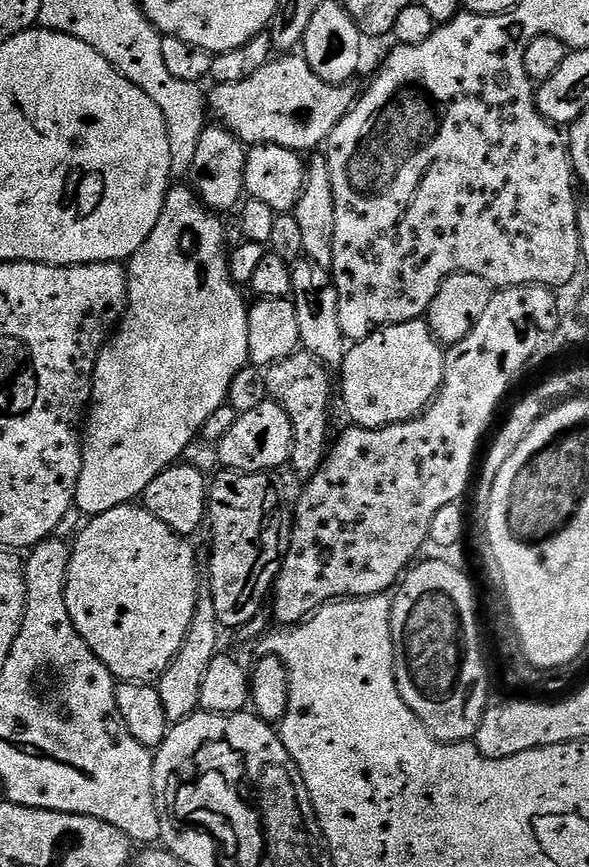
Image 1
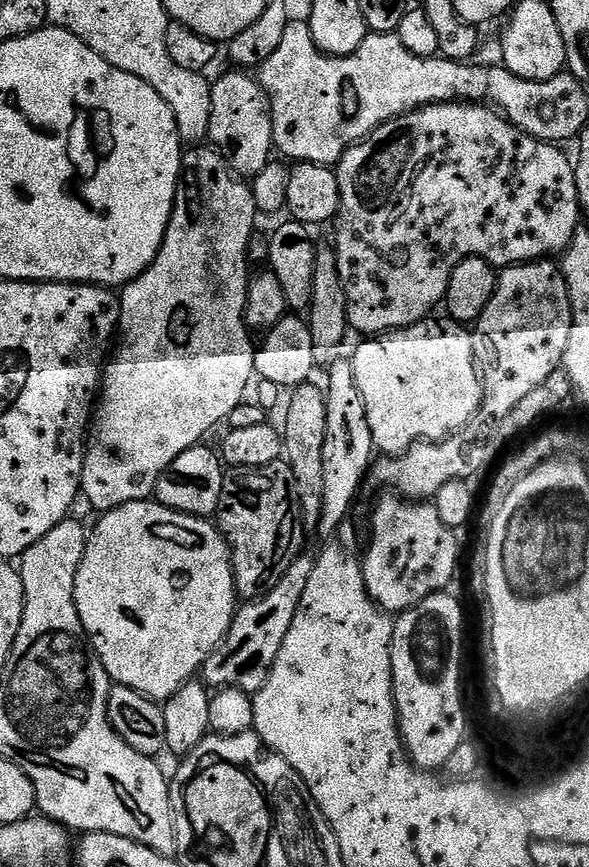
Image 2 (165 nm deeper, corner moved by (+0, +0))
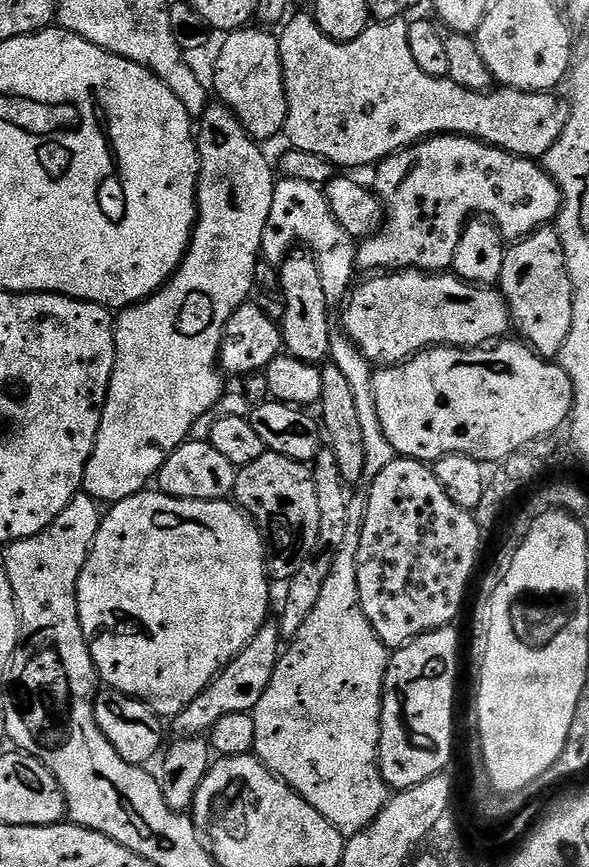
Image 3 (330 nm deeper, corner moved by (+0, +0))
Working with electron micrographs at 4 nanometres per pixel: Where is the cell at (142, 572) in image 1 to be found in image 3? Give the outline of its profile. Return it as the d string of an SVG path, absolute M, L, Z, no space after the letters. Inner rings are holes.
M145 490L117 504L111 505L103 513L100 529L94 538L92 548L88 551L88 561L78 578L78 618L82 626L82 634L88 643L92 661L96 667L96 675L104 680L109 689L121 692L141 700L147 704L157 716L171 718L186 710L206 686L220 675L220 671L240 653L243 648L262 630L262 626L269 623L268 607L272 604L270 585L270 564L264 561L264 540L259 528L252 523L243 508L237 506L231 499L227 500L179 500L167 496L159 490Z

